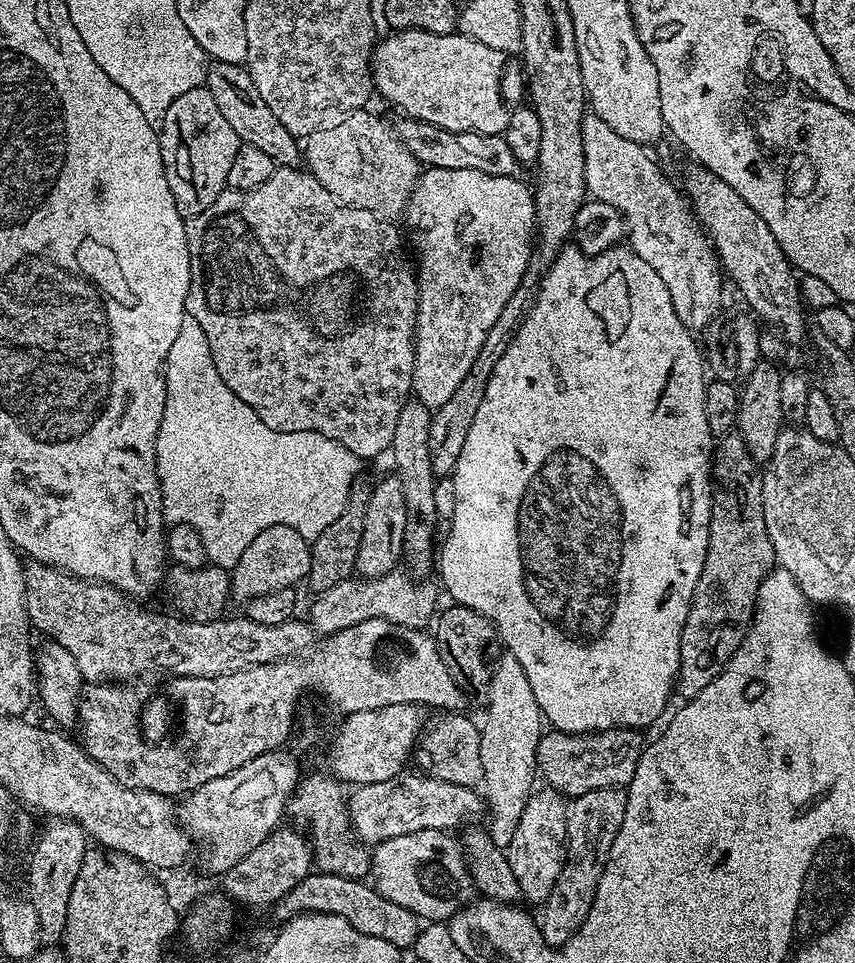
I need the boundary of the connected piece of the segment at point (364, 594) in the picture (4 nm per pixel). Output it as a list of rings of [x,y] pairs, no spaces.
[[[397,570],[387,572],[384,576],[349,578],[330,586],[330,590],[321,592],[315,597],[316,601],[312,604],[312,620],[310,619],[311,627],[317,633],[320,631],[321,637],[324,638],[334,636],[350,626],[358,626],[358,622],[366,622],[370,618],[382,618],[407,628],[427,629],[438,612],[437,585],[424,580],[428,578],[412,576],[407,576],[403,570]]]

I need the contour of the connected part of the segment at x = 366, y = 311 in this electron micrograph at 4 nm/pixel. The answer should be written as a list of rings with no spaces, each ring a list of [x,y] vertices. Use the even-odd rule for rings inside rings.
[[[277,167],[275,174],[266,178],[262,186],[241,192],[236,188],[228,188],[213,204],[206,206],[202,214],[187,217],[184,225],[192,279],[186,312],[194,318],[194,322],[198,322],[198,326],[202,326],[202,334],[206,334],[210,342],[210,354],[222,382],[226,382],[226,386],[230,386],[230,390],[234,390],[234,394],[238,394],[238,398],[242,398],[242,402],[246,402],[246,406],[250,406],[250,410],[254,410],[254,414],[258,414],[258,418],[262,418],[270,430],[317,432],[346,446],[346,450],[364,462],[383,452],[385,455],[391,449],[394,428],[398,426],[398,414],[402,414],[402,406],[410,399],[414,378],[416,311],[420,290],[417,273],[404,257],[400,232],[392,224],[395,223],[391,219],[376,216],[370,210],[351,208],[348,204],[340,203],[307,170]]]

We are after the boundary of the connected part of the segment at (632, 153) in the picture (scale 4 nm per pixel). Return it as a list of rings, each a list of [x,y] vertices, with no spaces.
[[[594,114],[585,115],[582,122],[582,150],[587,195],[593,200],[614,206],[624,215],[627,243],[638,254],[638,258],[642,258],[642,262],[650,262],[650,266],[658,270],[658,278],[666,282],[666,290],[670,290],[670,302],[674,302],[674,310],[684,325],[690,330],[707,329],[717,319],[716,311],[720,308],[722,265],[683,191],[676,189],[675,182],[644,153],[647,152],[645,145],[622,138],[622,134],[614,134],[614,130],[610,130],[610,126],[606,126],[606,122]]]

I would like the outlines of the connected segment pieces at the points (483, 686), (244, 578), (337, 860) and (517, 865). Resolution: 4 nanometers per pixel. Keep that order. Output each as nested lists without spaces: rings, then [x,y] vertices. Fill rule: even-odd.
[[[453,603],[439,613],[434,620],[434,639],[454,682],[464,691],[469,701],[487,701],[490,682],[492,681],[492,669],[494,667],[494,655],[496,644],[498,648],[498,633],[495,623],[486,618],[478,610],[467,608],[461,604]]]
[[[275,524],[270,530],[262,530],[246,550],[242,558],[231,569],[232,591],[236,596],[251,598],[265,596],[267,592],[277,592],[307,581],[308,571],[312,569],[312,545],[296,528]]]
[[[327,771],[324,772],[312,772],[309,776],[307,773],[296,785],[296,792],[290,801],[291,815],[308,820],[306,832],[310,837],[314,864],[319,871],[351,880],[364,880],[371,873],[373,853],[369,845],[361,842],[352,830],[345,785]]]
[[[533,791],[526,802],[526,810],[522,810],[518,830],[514,830],[514,838],[510,838],[506,849],[514,878],[518,878],[521,897],[525,901],[533,900],[536,906],[550,898],[550,890],[554,890],[554,882],[558,882],[558,874],[562,874],[564,858],[568,855],[568,804],[559,792],[543,791]]]

